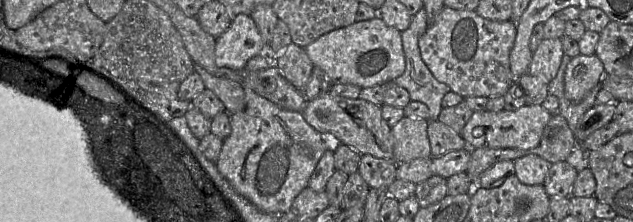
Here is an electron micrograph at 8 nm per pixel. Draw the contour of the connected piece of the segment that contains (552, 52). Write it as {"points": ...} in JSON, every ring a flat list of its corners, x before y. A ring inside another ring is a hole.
{"points":[[543,39,532,54,528,73,547,81,553,80,557,75,563,55,560,39]]}

